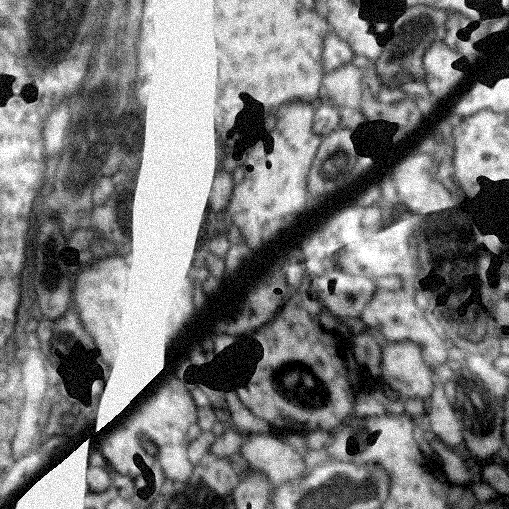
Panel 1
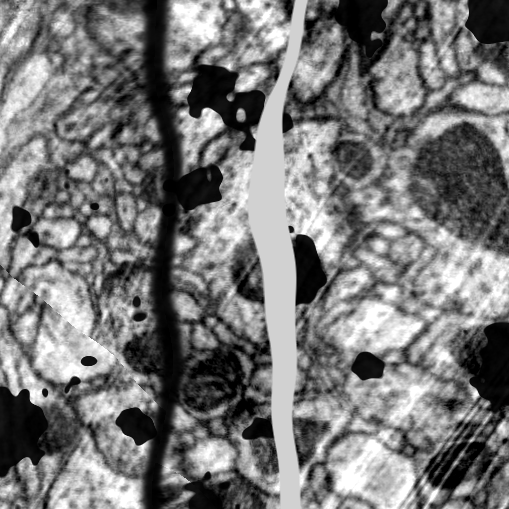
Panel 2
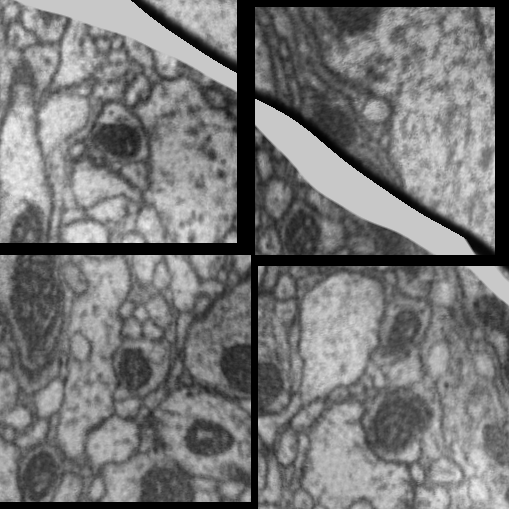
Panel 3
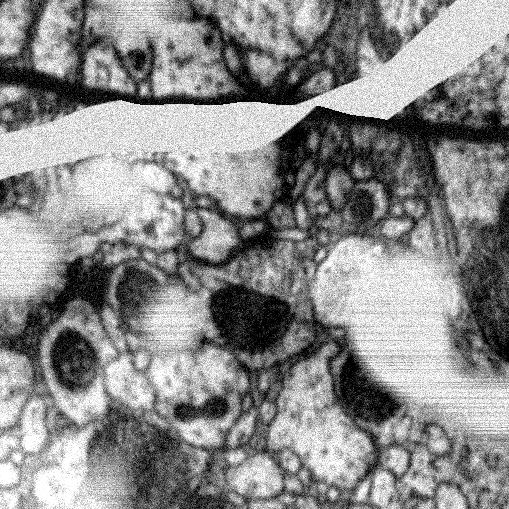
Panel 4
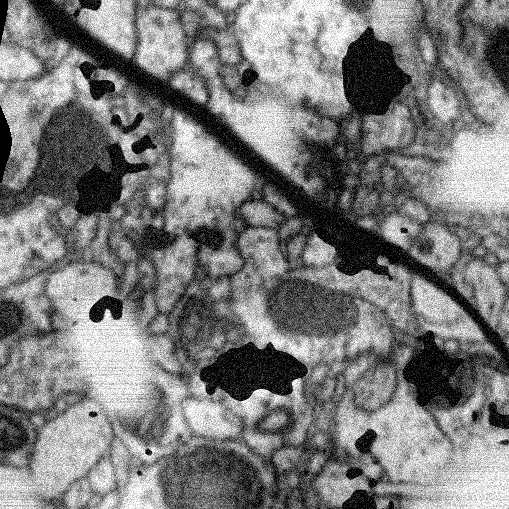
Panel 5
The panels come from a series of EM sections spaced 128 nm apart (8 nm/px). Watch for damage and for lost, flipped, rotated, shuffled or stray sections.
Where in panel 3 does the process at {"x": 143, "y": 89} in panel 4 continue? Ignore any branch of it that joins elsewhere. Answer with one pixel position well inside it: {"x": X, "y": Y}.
{"x": 136, "y": 172}

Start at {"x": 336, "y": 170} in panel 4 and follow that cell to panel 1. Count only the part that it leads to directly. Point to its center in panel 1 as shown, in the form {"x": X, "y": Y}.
{"x": 220, "y": 190}

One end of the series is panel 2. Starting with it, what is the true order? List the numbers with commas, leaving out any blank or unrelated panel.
2, 5, 4, 3, 1

